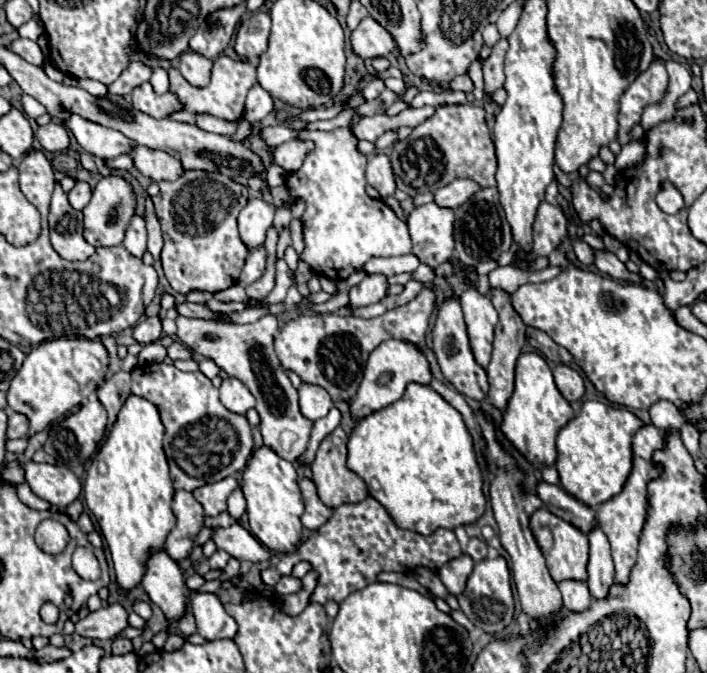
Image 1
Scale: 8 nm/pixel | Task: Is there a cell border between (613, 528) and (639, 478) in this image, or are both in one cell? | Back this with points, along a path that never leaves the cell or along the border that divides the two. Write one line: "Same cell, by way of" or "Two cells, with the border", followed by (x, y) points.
Same cell, by way of (620, 525), (630, 513)

